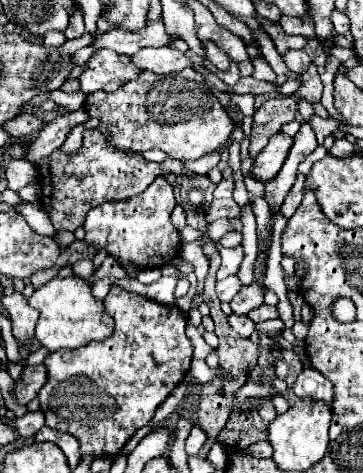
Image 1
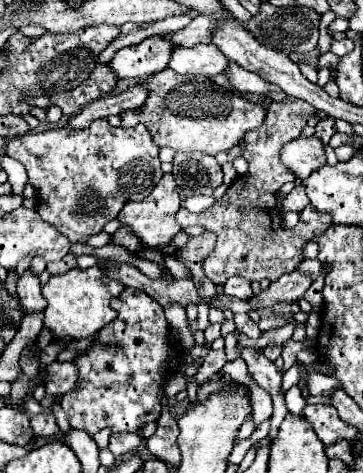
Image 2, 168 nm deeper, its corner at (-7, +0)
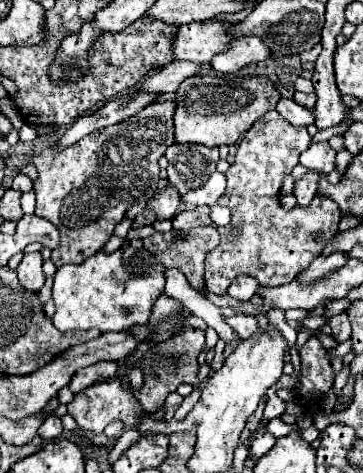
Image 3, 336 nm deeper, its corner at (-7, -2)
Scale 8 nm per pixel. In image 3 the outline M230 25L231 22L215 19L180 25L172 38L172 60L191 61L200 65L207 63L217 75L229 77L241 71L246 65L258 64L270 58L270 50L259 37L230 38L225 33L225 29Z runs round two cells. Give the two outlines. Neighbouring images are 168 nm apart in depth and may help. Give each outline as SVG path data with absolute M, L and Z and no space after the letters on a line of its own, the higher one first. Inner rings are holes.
M215 19L180 25L176 28L175 36L172 38L172 60L191 61L200 65L208 64L212 56L223 52L233 40L225 33L225 29L230 25L232 25L231 22Z
M249 36L231 40L223 52L212 56L208 63L217 75L229 77L249 64L268 60L270 50L259 37Z

